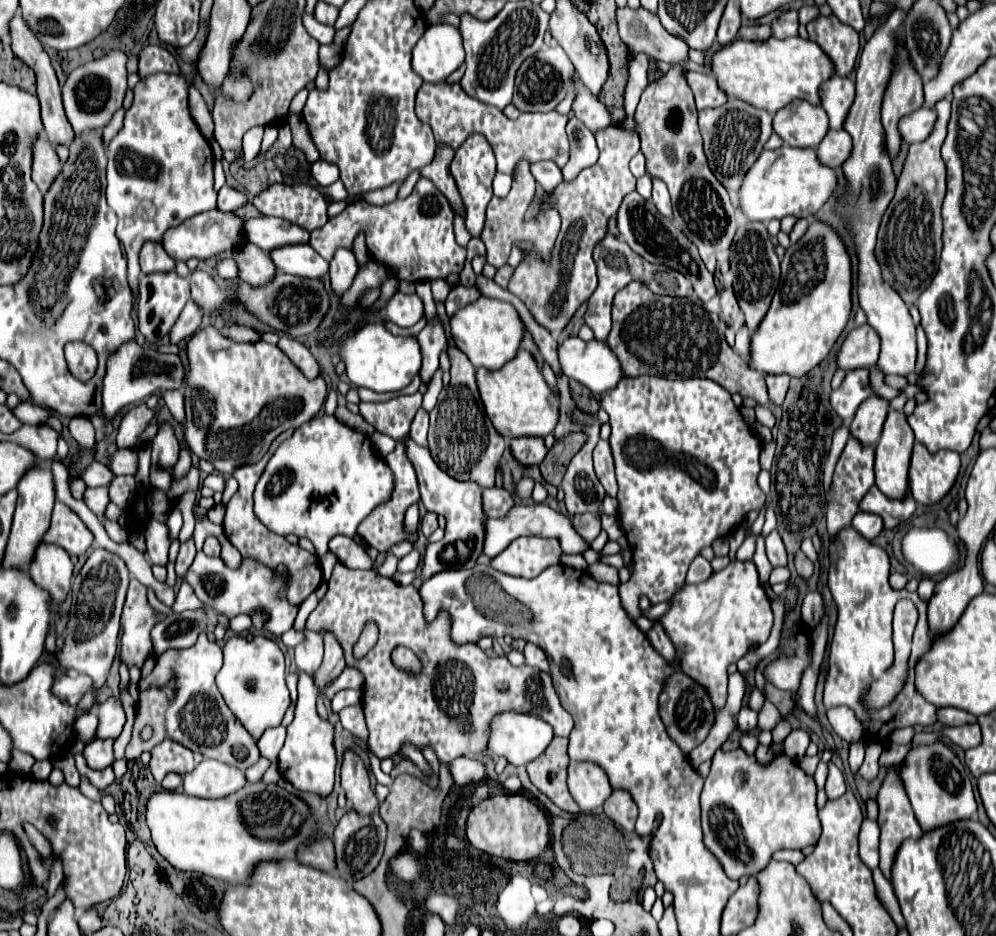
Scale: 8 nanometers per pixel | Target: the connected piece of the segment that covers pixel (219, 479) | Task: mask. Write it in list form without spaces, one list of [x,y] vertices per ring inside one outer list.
[[[219,473],[209,474],[202,482],[202,486],[213,489],[213,491],[223,492],[226,480]]]

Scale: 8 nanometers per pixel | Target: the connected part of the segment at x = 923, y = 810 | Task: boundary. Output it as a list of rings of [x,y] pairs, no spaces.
[[[943,742],[913,748],[903,760],[901,778],[923,832],[941,828],[941,824],[951,824],[957,820],[969,820],[977,816],[977,802],[967,768]]]

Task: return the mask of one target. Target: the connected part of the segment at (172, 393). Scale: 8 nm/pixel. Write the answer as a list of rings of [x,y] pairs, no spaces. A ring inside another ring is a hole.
[[[169,390],[169,392],[163,396],[163,400],[165,400],[165,404],[167,404],[167,408],[169,408],[171,416],[173,416],[173,418],[175,418],[179,424],[183,424],[183,422],[185,422],[183,394],[181,394],[179,390]]]

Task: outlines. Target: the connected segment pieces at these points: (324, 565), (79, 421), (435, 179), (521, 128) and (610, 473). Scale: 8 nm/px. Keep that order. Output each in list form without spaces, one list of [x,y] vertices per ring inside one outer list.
[[[327,552],[325,556],[319,558],[319,564],[321,564],[321,570],[323,570],[323,580],[329,580],[331,570],[333,570],[333,566],[337,564],[337,556],[335,556],[333,552]]]
[[[85,416],[71,418],[69,432],[77,440],[77,444],[83,446],[83,448],[91,448],[95,444],[95,430],[93,430],[89,418],[85,418]]]
[[[439,146],[437,152],[435,152],[435,158],[431,164],[427,164],[425,168],[421,168],[421,176],[429,178],[443,194],[445,198],[449,200],[451,208],[455,214],[459,214],[461,218],[465,218],[465,204],[459,196],[459,190],[457,190],[457,184],[449,172],[449,164],[453,160],[455,152],[447,146]]]
[[[437,82],[437,84],[423,84],[417,92],[417,102],[415,102],[415,114],[421,122],[429,124],[435,134],[435,142],[439,144],[449,144],[453,150],[457,150],[467,136],[483,134],[497,158],[497,170],[511,174],[515,164],[519,160],[529,160],[529,162],[539,162],[539,160],[552,160],[559,164],[561,168],[569,160],[569,140],[565,134],[565,122],[567,116],[553,116],[551,112],[539,114],[539,112],[525,112],[517,120],[509,120],[501,110],[495,106],[487,106],[471,96],[465,94],[465,90],[455,82]]]
[[[599,440],[595,450],[593,450],[593,464],[595,464],[595,474],[599,482],[603,484],[605,492],[609,496],[617,496],[617,480],[615,480],[615,464],[613,464],[613,454],[611,446],[607,440]]]

